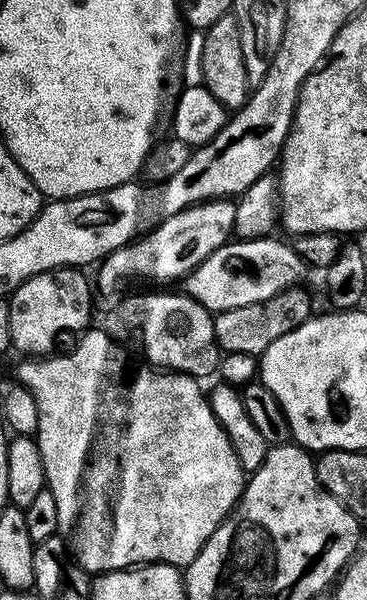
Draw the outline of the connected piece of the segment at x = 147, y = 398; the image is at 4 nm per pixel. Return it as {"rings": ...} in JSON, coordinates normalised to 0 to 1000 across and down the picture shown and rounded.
{"rings":[[[262,543],[223,552],[207,567],[210,575],[191,587],[158,585],[131,593],[68,597],[46,613],[46,627],[57,632],[49,635],[65,647],[84,650],[84,657],[95,657],[95,677],[106,677],[106,710],[95,732],[117,757],[128,818],[150,823],[150,850],[161,850],[163,892],[177,895],[177,905],[199,922],[202,933],[213,933],[223,947],[245,957],[327,953],[335,947],[371,947],[420,937],[512,943],[542,923],[542,917],[553,917],[575,890],[586,890],[591,878],[646,845],[668,817],[673,788],[629,743],[624,725],[586,697],[561,648],[556,645],[548,648],[537,642],[545,638],[529,628],[510,627],[499,620],[420,618],[406,610],[360,613],[357,608],[341,607],[341,587],[330,582],[338,578],[311,567],[294,552],[275,548],[272,553]]]}

